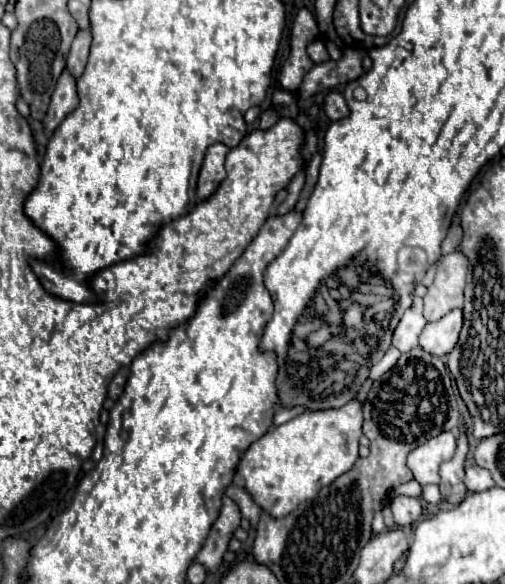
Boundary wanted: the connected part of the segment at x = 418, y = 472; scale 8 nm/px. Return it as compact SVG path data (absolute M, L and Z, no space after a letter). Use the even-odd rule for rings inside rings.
M452 431L440 433L422 443L408 455L408 469L420 485L440 483L438 467L456 453L456 435Z

